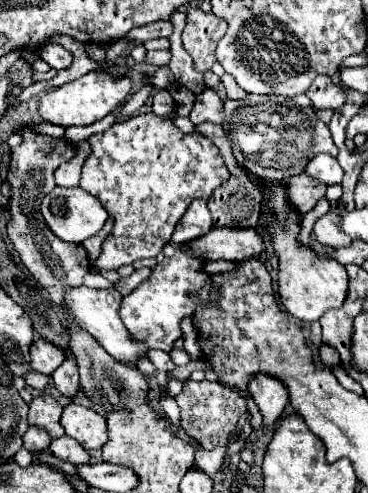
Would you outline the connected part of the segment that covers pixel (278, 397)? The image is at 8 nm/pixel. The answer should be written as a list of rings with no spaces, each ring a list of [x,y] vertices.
[[[259,375],[251,379],[249,391],[263,415],[263,429],[271,429],[289,403],[287,389],[277,379],[271,379],[269,375]]]

